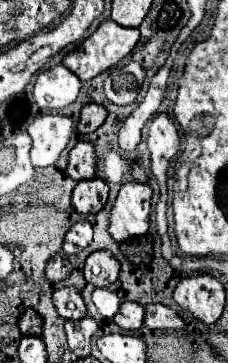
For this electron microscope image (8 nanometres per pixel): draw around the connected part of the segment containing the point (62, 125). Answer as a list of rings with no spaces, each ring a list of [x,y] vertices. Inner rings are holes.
[[[53,113],[37,117],[29,127],[27,133],[33,139],[31,147],[31,161],[35,167],[49,167],[53,165],[65,145],[69,143],[73,131],[71,117]]]

